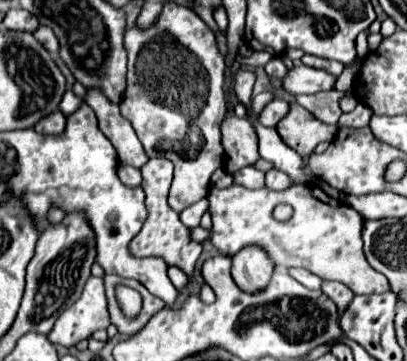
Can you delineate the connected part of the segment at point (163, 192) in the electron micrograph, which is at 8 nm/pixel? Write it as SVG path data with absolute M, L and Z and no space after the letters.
M150 158L142 168L142 188L146 192L146 208L148 220L144 222L142 230L132 238L130 250L134 256L162 256L170 266L182 268L188 276L192 276L196 260L202 252L202 244L190 238L190 228L182 224L176 210L168 206L168 188L172 182L172 162L166 158Z

